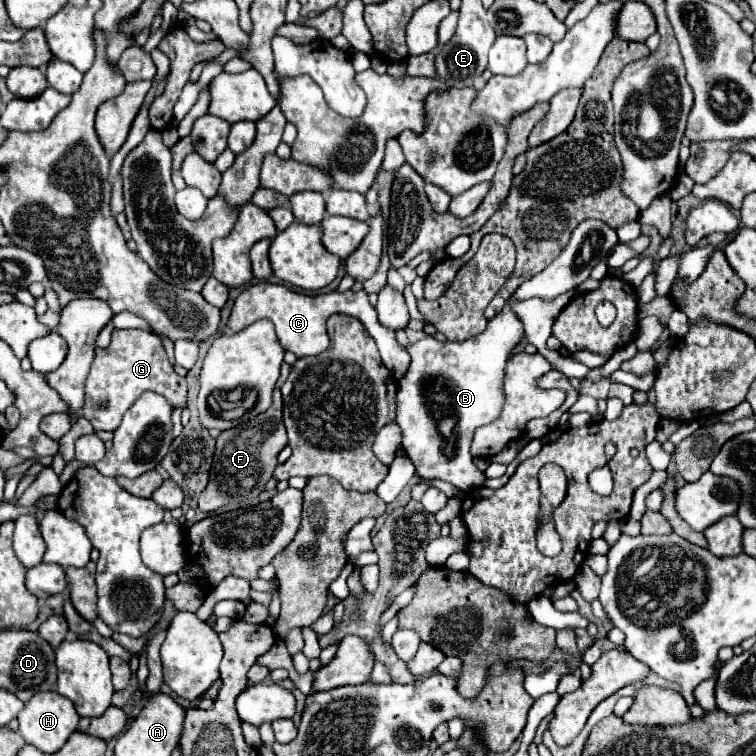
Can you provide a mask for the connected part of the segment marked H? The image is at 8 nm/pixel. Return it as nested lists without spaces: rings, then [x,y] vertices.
[[[39,692],[25,702],[17,720],[19,720],[19,734],[23,736],[23,740],[45,754],[51,754],[51,752],[57,752],[67,742],[67,738],[77,730],[79,716],[75,714],[75,708],[71,706],[71,702],[67,702],[67,698],[63,698],[61,694]]]

